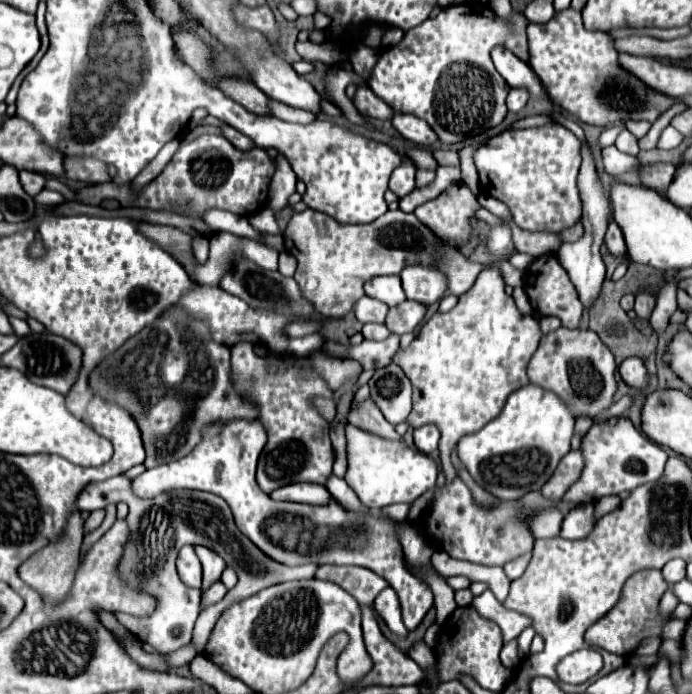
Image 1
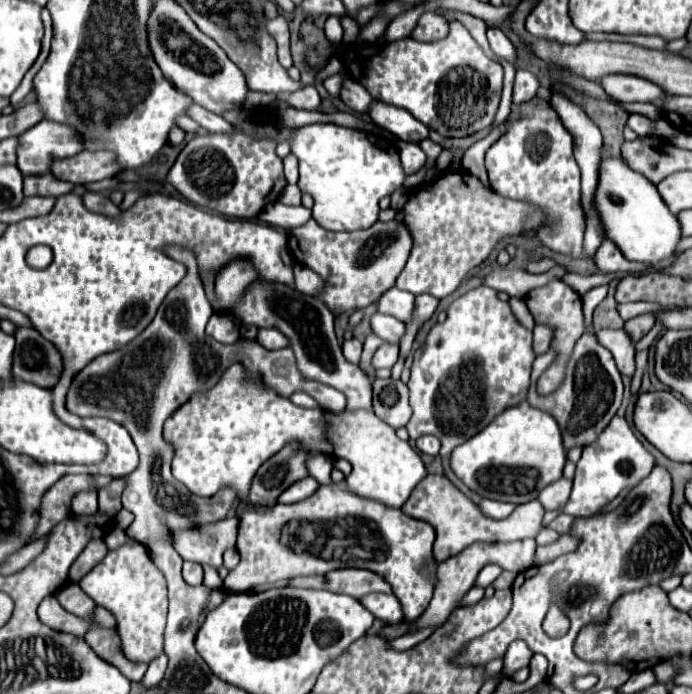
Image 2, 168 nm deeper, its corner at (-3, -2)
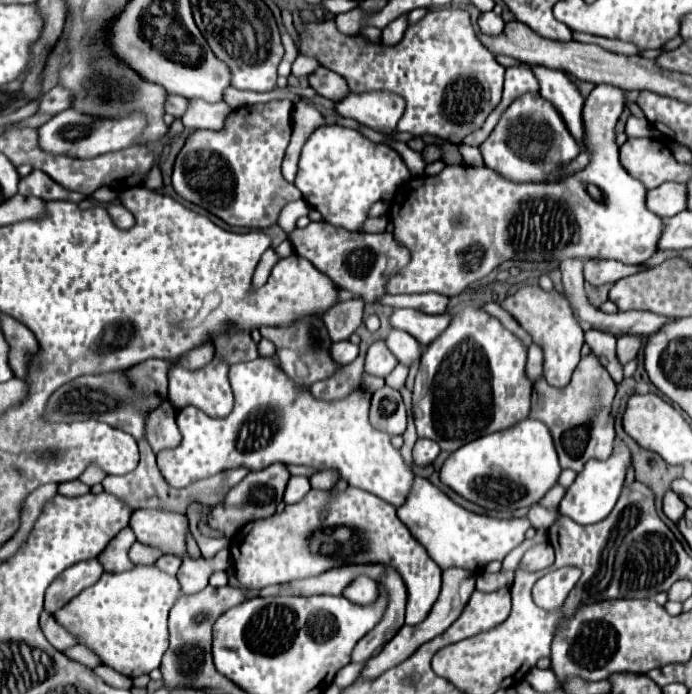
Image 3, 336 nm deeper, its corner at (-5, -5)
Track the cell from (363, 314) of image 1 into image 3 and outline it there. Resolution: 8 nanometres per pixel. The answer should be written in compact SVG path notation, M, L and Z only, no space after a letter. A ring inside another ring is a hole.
M391 329L387 339L385 339L385 343L387 343L389 351L399 359L399 363L403 363L407 367L421 357L421 345L417 343L415 337L411 337L405 331Z

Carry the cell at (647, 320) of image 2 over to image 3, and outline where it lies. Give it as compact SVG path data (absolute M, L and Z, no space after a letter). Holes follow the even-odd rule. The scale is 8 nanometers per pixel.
M621 335L617 339L617 351L619 351L619 361L625 365L627 361L635 359L641 349L641 335Z

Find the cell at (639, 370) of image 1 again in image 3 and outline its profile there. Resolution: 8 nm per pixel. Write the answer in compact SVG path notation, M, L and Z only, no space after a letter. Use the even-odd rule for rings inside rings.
M593 329L593 331L587 331L585 333L585 343L601 359L603 367L607 367L607 371L611 373L611 377L615 379L615 383L621 383L623 381L623 363L619 361L617 351L615 351L617 337L615 335L609 335L605 331Z

